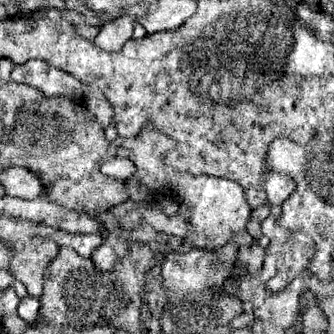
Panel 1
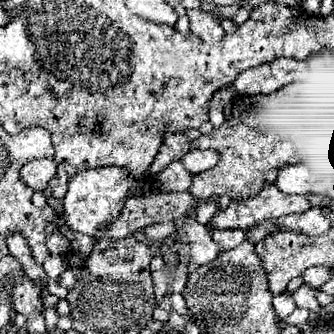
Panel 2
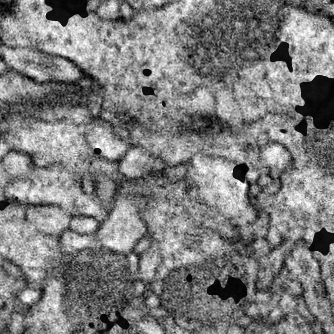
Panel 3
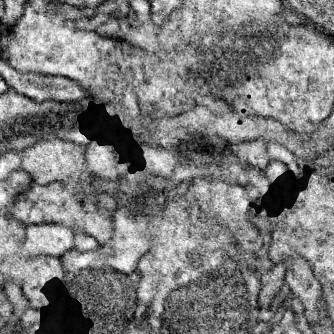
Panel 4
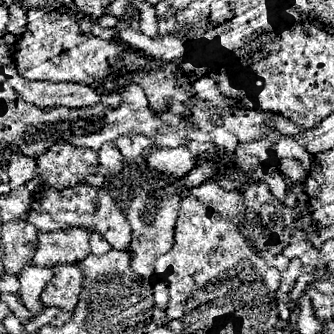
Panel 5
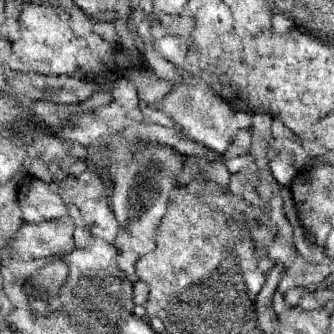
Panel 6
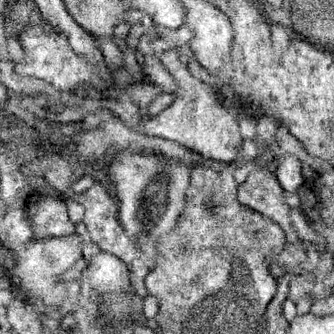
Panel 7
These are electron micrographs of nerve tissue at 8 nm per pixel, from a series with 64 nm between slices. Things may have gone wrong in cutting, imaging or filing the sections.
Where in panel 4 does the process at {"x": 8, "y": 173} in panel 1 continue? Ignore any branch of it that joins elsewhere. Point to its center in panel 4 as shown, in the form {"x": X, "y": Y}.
{"x": 19, "y": 180}

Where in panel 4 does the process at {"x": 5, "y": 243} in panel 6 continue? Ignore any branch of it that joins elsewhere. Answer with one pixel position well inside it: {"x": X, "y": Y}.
{"x": 1, "y": 250}

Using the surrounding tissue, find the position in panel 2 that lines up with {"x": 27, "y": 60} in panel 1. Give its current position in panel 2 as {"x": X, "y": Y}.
{"x": 293, "y": 57}

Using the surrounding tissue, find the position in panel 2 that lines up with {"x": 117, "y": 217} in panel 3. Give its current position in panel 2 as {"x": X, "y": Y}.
{"x": 195, "y": 230}

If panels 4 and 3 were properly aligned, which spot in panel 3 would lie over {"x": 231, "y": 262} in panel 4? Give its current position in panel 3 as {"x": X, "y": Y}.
{"x": 230, "y": 244}

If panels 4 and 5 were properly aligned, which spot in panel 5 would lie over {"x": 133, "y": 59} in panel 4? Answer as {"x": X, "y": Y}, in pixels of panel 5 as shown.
{"x": 140, "y": 62}

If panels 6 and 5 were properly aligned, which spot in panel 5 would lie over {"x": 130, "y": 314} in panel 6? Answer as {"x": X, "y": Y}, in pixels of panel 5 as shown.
{"x": 149, "y": 317}

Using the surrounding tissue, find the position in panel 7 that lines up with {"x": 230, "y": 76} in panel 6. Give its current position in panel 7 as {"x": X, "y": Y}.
{"x": 232, "y": 86}

